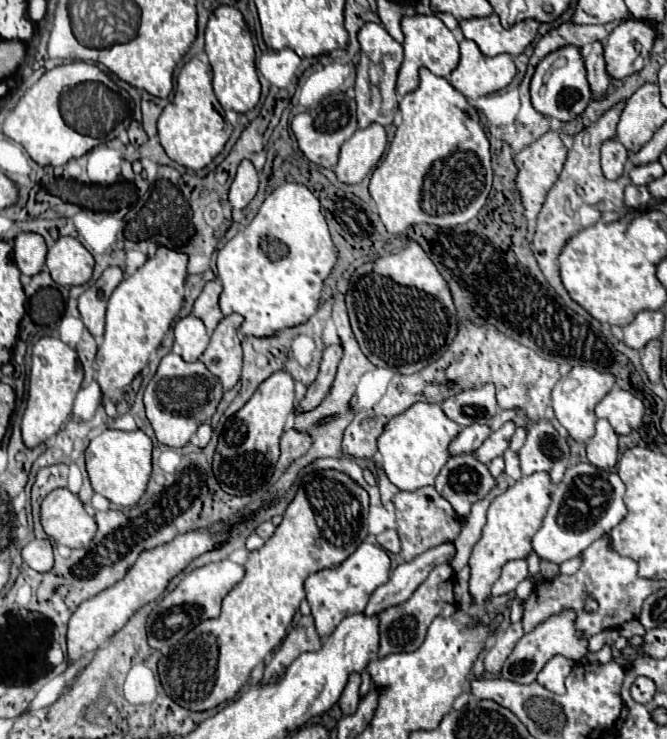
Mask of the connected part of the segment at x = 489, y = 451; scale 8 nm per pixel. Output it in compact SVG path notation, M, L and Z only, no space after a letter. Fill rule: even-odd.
M506 422L500 430L492 432L492 434L486 438L486 442L474 452L476 458L478 458L480 462L484 462L484 464L490 464L496 456L502 456L504 450L508 450L508 446L510 446L510 438L512 438L512 434L514 434L514 428L516 428L514 422Z

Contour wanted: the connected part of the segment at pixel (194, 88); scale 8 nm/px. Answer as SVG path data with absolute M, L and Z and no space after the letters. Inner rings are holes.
M192 58L178 74L174 100L164 108L158 120L158 136L166 154L190 170L206 168L224 148L232 134L232 124L222 116L224 110L212 92L210 66Z

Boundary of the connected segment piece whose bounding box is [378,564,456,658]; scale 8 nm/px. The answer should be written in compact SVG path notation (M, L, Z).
M440 564L430 572L430 576L416 588L416 592L406 602L382 610L380 626L378 626L378 630L380 630L378 658L384 658L384 656L394 654L394 652L414 652L416 648L420 648L430 622L436 616L454 614L456 600L454 600L452 588L454 588L454 574L450 572L448 564Z

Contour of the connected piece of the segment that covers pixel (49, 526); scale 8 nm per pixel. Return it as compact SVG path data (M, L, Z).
M68 488L52 490L44 498L40 518L46 534L70 548L88 548L96 534L96 520Z

